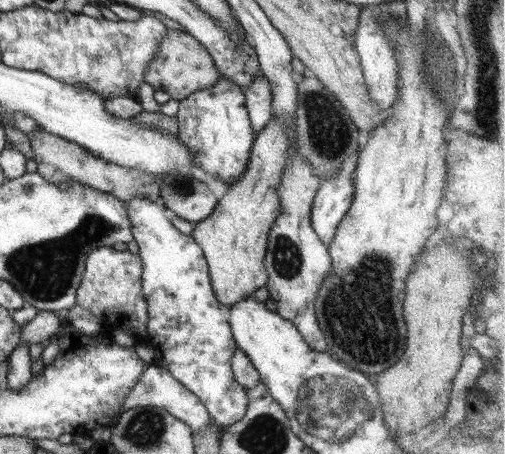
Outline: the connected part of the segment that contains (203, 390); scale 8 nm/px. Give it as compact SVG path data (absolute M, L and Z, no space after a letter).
M144 198L128 200L127 211L132 225L132 235L138 244L138 255L142 260L142 291L148 303L147 343L155 350L153 363L168 370L178 382L188 388L206 407L213 422L224 426L244 418L248 397L246 388L234 377L231 361L237 349L232 336L229 309L224 308L215 297L209 277L209 268L203 249L191 235L182 234L172 222L164 216L164 205Z

